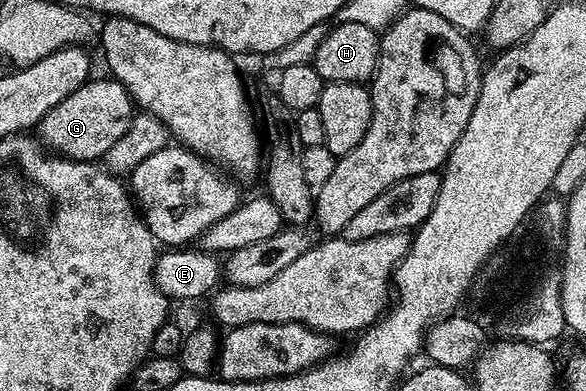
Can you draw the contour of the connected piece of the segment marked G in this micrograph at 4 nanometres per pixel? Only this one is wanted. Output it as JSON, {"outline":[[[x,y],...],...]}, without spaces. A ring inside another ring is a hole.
{"outline":[[[89,79],[85,85],[78,87],[78,91],[74,91],[74,95],[68,95],[66,99],[62,99],[62,103],[58,103],[58,107],[54,107],[54,111],[50,111],[40,120],[38,137],[45,150],[61,157],[69,157],[71,161],[96,163],[105,158],[110,147],[114,143],[118,143],[118,139],[126,134],[127,129],[132,125],[134,116],[132,96],[128,94],[126,87],[122,87],[122,83],[118,83],[114,79],[107,79],[108,81],[96,80]]]}

